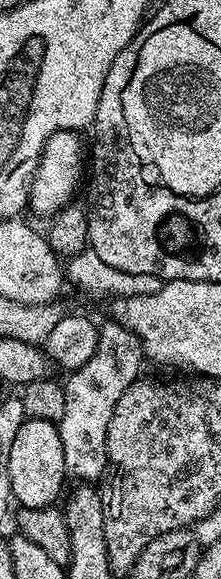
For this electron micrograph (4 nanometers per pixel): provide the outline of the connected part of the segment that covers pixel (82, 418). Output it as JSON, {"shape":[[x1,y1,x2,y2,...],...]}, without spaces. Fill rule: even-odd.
{"shape":[[113,319,98,325,96,351,84,367,73,370,65,378,66,406,64,419,56,422,60,444,64,446,64,467,67,478,78,483,97,483,108,473,108,423,120,395,133,381,139,380,144,362,142,344,137,335]]}

